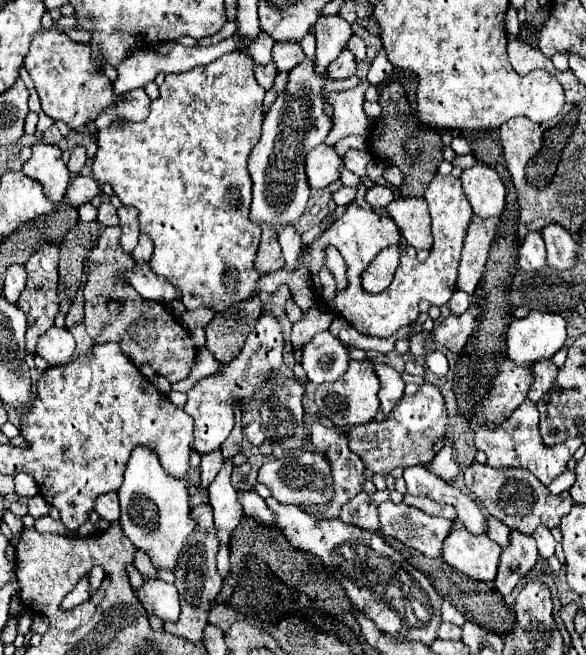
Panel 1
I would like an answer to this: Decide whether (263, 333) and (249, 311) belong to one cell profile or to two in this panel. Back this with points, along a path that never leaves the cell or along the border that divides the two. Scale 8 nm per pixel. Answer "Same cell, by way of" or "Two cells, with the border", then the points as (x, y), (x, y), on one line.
Two cells, with the border (221, 365), (230, 363), (240, 355), (249, 333), (253, 332), (257, 319), (259, 319), (260, 314), (263, 312)

